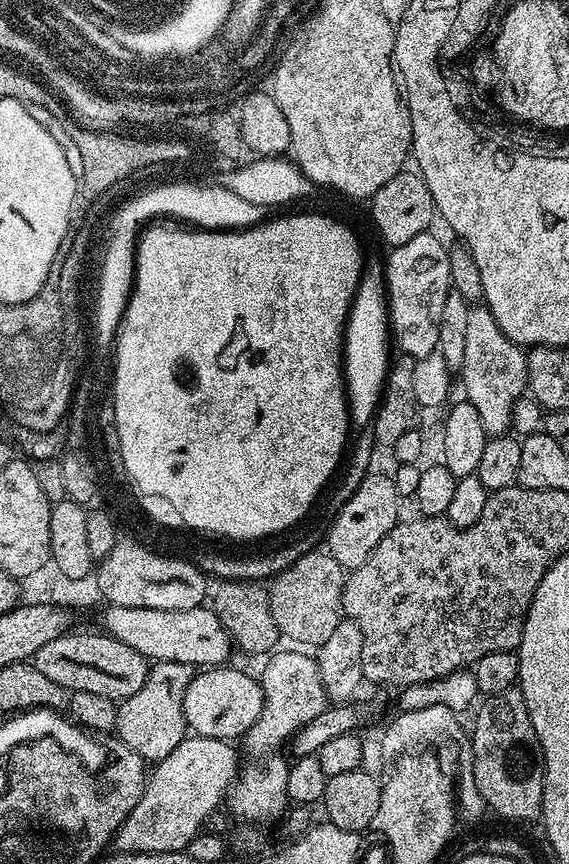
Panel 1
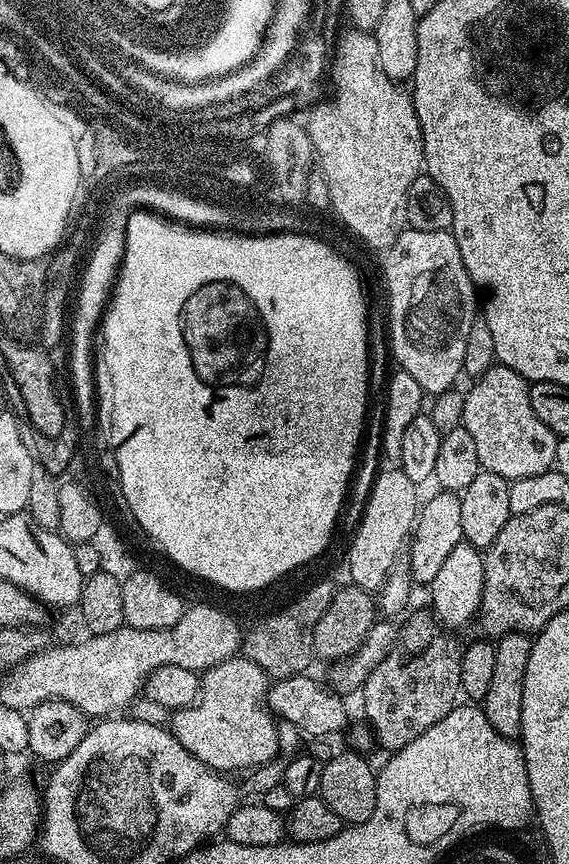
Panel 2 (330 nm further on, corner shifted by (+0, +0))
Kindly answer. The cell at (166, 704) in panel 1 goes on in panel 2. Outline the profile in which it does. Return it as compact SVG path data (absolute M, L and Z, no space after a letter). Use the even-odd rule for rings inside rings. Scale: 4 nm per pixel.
M243 654L231 656L203 673L198 699L190 706L175 709L171 713L170 731L178 742L182 742L187 752L221 774L231 773L231 768L255 770L261 764L269 764L271 760L277 759L280 752L276 729L278 720L266 703L269 687L269 676L257 664L250 662Z

